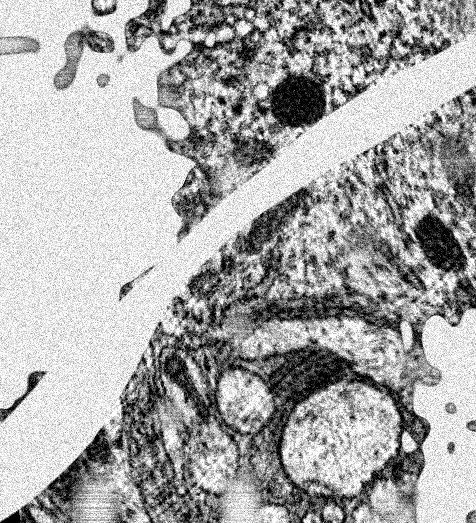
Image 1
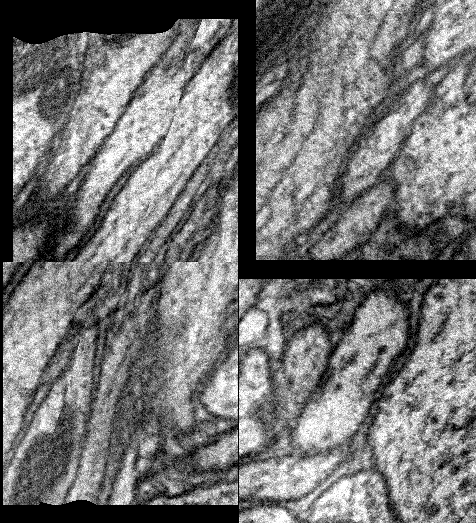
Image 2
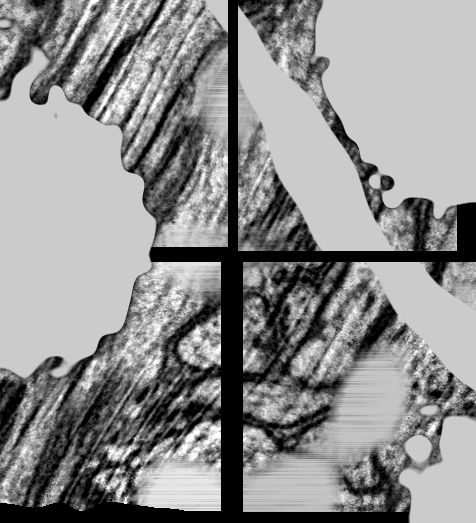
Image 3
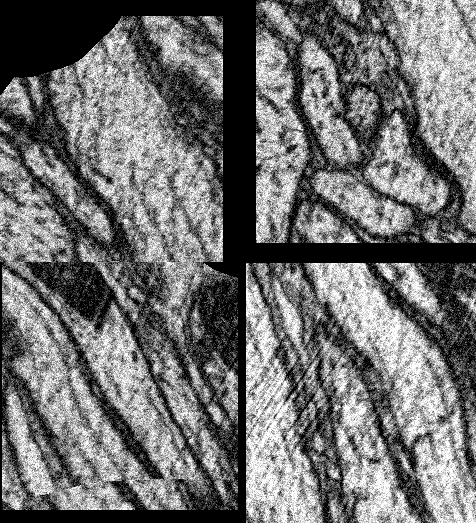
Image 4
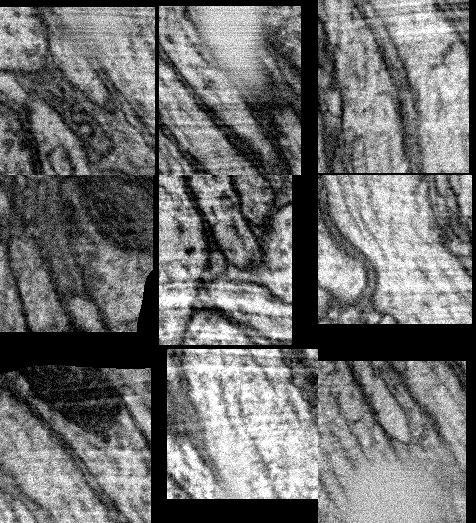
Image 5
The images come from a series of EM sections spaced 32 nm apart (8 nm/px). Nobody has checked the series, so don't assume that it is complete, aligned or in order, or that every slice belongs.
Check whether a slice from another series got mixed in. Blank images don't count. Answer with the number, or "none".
1

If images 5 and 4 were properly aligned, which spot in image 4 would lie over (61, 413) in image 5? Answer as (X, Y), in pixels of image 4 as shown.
(58, 294)

